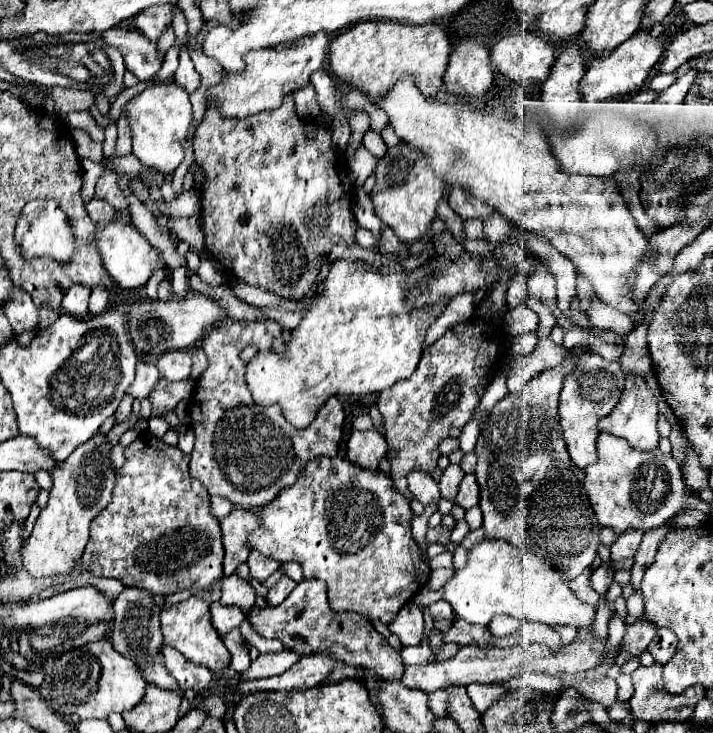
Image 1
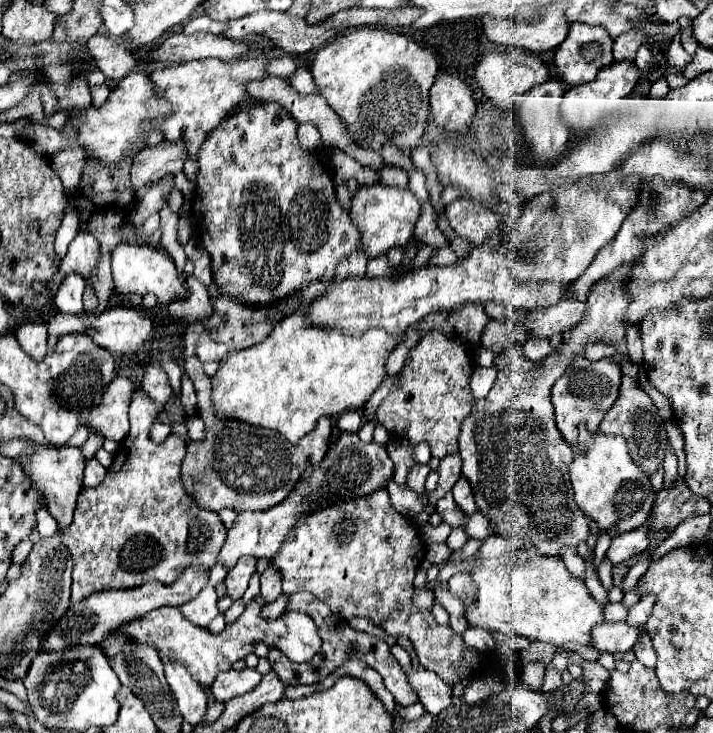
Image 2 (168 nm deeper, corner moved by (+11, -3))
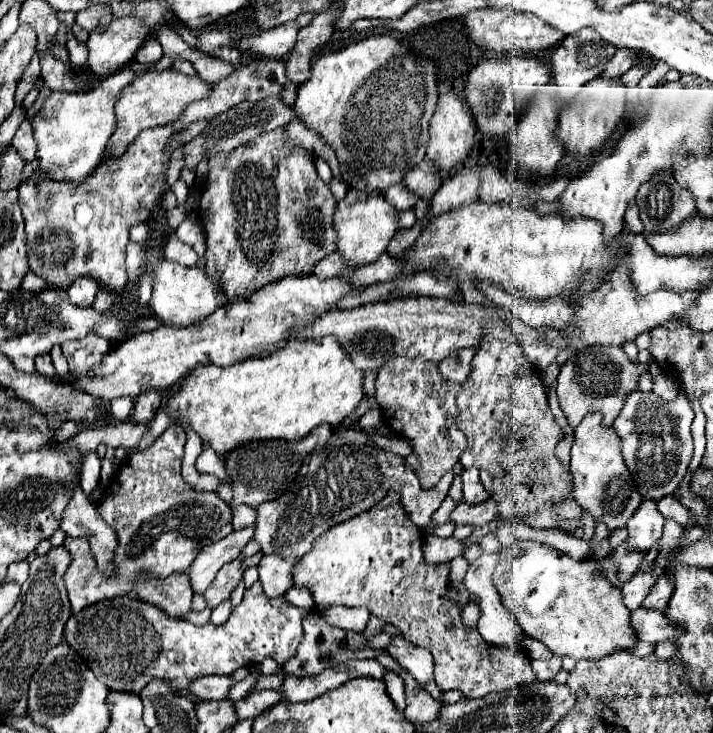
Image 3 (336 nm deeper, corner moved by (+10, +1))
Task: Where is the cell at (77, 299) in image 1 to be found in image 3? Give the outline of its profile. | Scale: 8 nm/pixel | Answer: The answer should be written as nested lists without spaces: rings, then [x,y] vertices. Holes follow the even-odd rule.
[[[80,277],[66,291],[68,291],[68,297],[70,297],[70,303],[72,305],[90,307],[92,301],[94,301],[94,297],[96,297],[98,283],[94,279],[90,279],[90,277]]]

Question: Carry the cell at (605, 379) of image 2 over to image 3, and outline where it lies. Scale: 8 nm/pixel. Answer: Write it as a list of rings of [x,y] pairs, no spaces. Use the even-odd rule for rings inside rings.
[[[594,345],[584,351],[574,353],[562,367],[558,375],[558,403],[564,411],[564,417],[572,429],[578,427],[582,417],[590,411],[602,413],[602,425],[610,427],[618,417],[626,397],[638,389],[638,377],[646,373],[646,365],[632,363],[620,347],[602,347]]]

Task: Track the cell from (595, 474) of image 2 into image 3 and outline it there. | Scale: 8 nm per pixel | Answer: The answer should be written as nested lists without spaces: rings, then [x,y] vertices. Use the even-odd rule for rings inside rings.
[[[588,413],[574,431],[572,441],[572,461],[570,469],[574,473],[574,499],[584,507],[596,521],[606,523],[610,531],[626,527],[626,521],[636,513],[642,503],[642,495],[636,489],[630,471],[622,459],[622,439],[612,427],[602,427],[600,413]]]

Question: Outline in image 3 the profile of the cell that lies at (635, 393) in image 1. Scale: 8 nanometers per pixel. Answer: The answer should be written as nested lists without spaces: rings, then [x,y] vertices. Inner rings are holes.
[[[634,391],[626,399],[622,413],[612,423],[612,429],[622,439],[626,467],[632,473],[642,497],[658,501],[660,497],[670,495],[684,479],[694,449],[690,433],[692,419],[692,407],[682,393],[674,401],[662,401],[658,395],[644,391]]]

